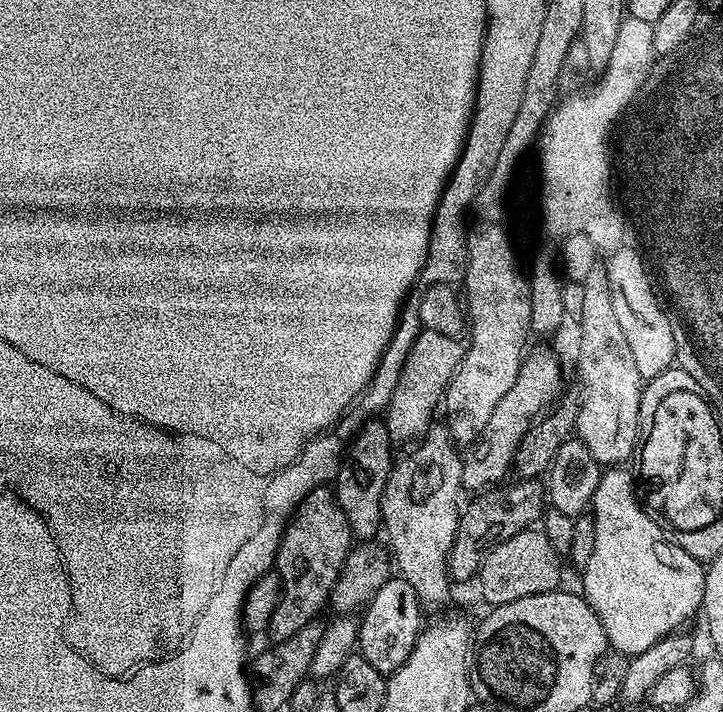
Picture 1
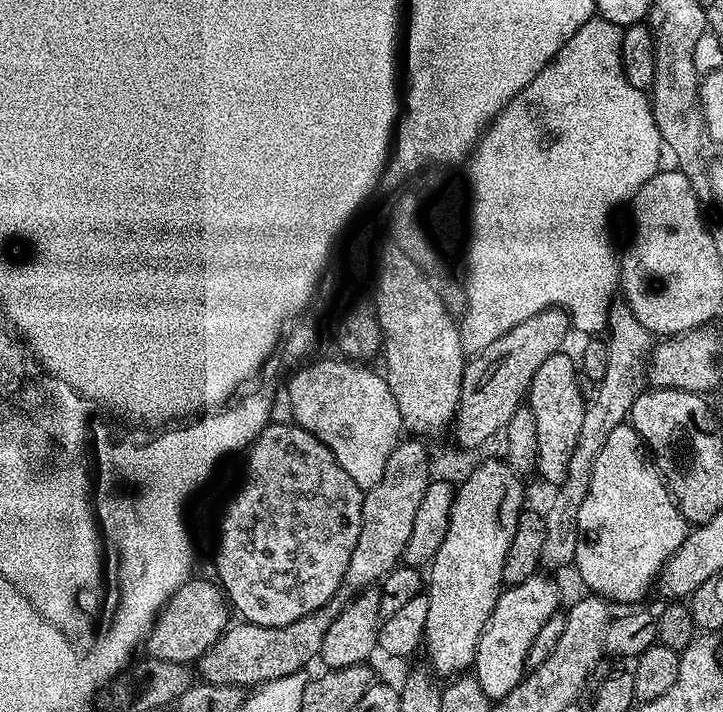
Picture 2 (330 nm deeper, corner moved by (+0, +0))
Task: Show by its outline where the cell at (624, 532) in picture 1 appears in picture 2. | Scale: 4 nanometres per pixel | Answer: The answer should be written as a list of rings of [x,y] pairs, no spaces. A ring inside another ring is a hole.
[[[625,422],[606,438],[606,446],[594,462],[594,474],[586,490],[586,499],[582,501],[582,510],[578,510],[578,546],[574,569],[580,575],[589,593],[603,596],[609,602],[617,600],[624,606],[636,606],[649,591],[653,591],[656,578],[664,569],[664,564],[675,554],[678,546],[688,536],[688,519],[678,510],[668,485],[664,482],[659,468],[650,459],[642,439],[631,423]]]

